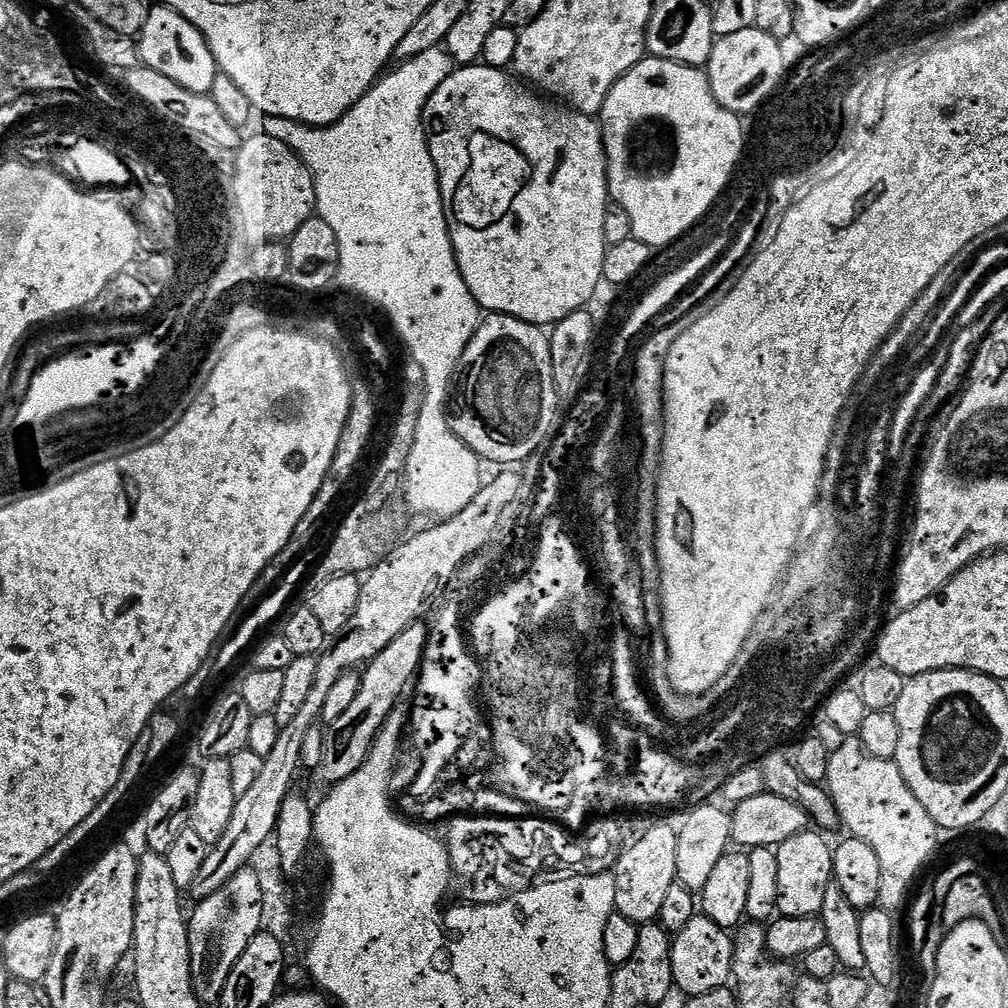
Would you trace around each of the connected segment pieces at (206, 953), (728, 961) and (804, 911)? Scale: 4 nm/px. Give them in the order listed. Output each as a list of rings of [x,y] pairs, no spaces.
[[[243,870],[234,874],[216,893],[201,899],[192,914],[190,912],[187,926],[193,986],[201,1005],[215,1005],[219,1001],[238,958],[242,958],[246,946],[250,946],[252,939],[260,933],[262,896],[258,874],[253,870]]]
[[[697,914],[681,932],[675,933],[672,941],[674,962],[673,985],[684,991],[685,997],[706,994],[715,988],[723,988],[733,979],[732,963],[736,946],[729,929],[718,926],[706,915]]]
[[[805,830],[786,838],[776,848],[778,858],[778,912],[790,918],[819,917],[826,890],[834,882],[832,875],[833,845],[827,844],[816,830]]]

